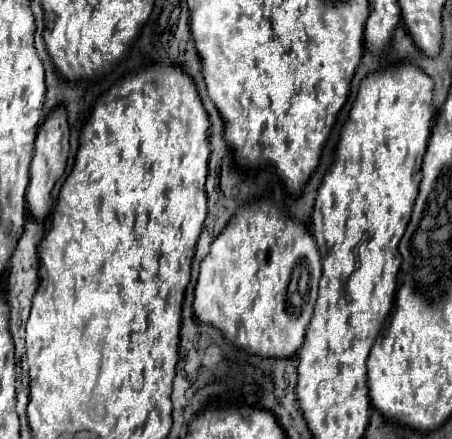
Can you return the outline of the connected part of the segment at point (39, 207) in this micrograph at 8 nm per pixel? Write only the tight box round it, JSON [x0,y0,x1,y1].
[27,106,69,220]

